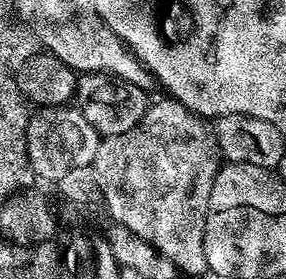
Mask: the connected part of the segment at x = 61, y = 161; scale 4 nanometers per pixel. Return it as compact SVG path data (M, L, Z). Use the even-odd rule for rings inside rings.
M71 105L39 107L35 112L29 113L24 133L28 162L41 183L44 181L58 184L62 176L66 176L66 172L92 165L101 137L90 124L90 120L82 116L79 108Z

